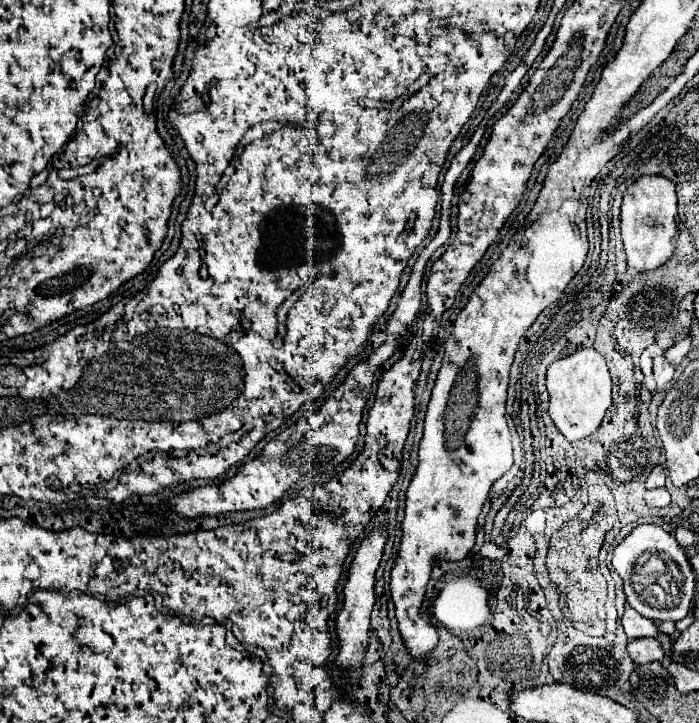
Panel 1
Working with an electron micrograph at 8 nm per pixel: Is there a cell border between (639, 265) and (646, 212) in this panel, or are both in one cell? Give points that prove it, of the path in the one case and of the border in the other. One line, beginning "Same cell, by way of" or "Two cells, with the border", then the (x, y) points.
Same cell, by way of (640, 238)

